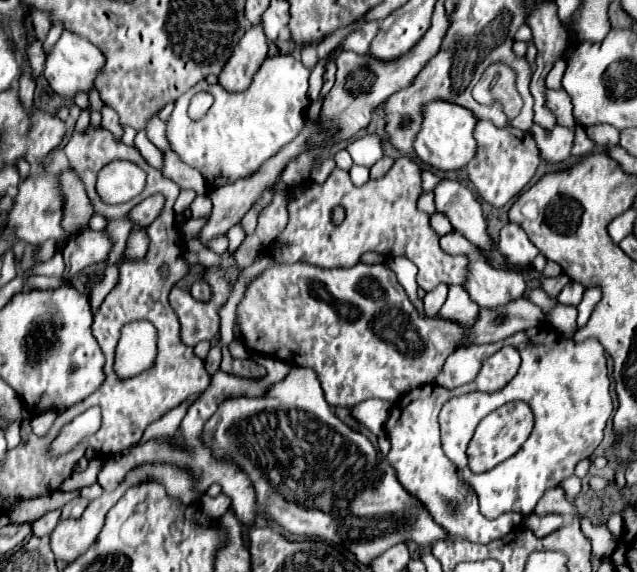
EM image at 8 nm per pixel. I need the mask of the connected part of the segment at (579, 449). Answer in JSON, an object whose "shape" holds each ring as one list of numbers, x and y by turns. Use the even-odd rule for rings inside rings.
{"shape":[[547,322,527,332,517,332,513,338,505,338,497,344,469,344,459,346,445,360,437,382,471,382,477,378,481,362,495,354,505,344,513,346,521,356,521,366,513,382,495,394,473,392,465,396,451,398,439,416,441,440,447,458,457,466,465,484,473,488,479,498,479,512,485,518,497,518,505,512,519,512,523,516,535,510,535,504,545,494,545,490,559,486,561,480,575,472,579,460,589,458,599,442,603,440,603,428,613,412,613,400,609,394,607,362,603,348,597,340,585,340,575,344,571,338,559,336,549,328],[525,400,535,414,535,428,521,450,509,460,497,464,485,474,473,474,467,466,465,450,467,444,481,422,491,410,503,406,505,402]]}

